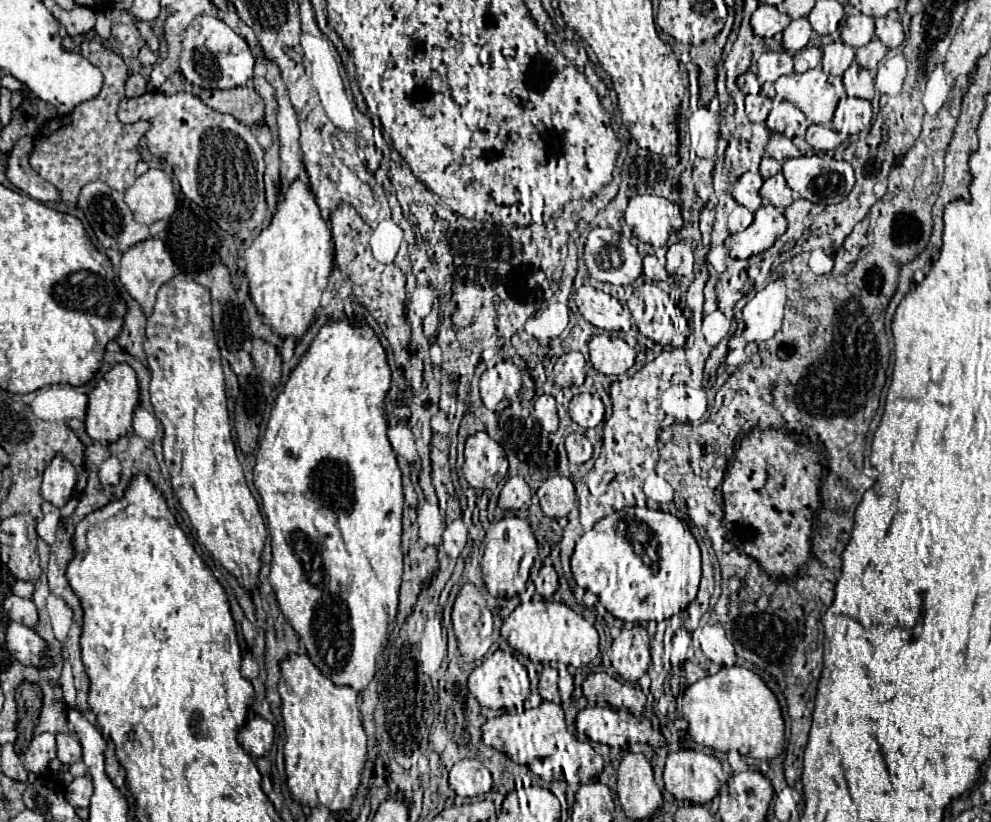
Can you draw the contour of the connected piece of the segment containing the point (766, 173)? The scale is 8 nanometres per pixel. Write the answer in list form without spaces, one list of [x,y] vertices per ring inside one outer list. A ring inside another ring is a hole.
[[[763,156],[763,160],[761,160],[761,176],[763,178],[769,178],[769,176],[773,176],[773,174],[777,174],[781,170],[781,164],[775,160],[775,158],[771,158],[771,156]]]

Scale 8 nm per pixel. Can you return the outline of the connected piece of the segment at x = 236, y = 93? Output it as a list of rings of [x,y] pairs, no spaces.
[[[243,86],[233,90],[195,90],[195,96],[199,96],[209,108],[219,110],[223,114],[233,114],[247,126],[259,126],[265,122],[265,104],[261,96]]]

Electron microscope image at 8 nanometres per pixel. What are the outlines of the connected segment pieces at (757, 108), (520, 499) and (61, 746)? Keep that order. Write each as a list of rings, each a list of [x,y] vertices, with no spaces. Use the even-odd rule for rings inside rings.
[[[763,93],[747,95],[745,98],[745,111],[751,122],[764,123],[771,108],[772,100]]]
[[[513,476],[505,482],[501,496],[499,496],[499,508],[503,510],[527,510],[531,506],[531,490],[527,482],[521,476]]]
[[[57,734],[57,760],[65,766],[71,766],[73,762],[81,760],[81,746],[75,734]]]

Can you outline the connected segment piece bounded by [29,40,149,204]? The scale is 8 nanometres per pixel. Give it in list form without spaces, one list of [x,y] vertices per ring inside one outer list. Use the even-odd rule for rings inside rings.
[[[99,40],[83,42],[81,54],[101,70],[103,88],[93,100],[81,102],[69,116],[49,120],[41,128],[29,160],[31,168],[41,178],[61,190],[61,198],[65,204],[77,204],[81,188],[95,180],[109,184],[117,192],[125,192],[135,182],[135,166],[141,160],[137,144],[149,128],[147,122],[127,126],[117,120],[117,108],[125,96],[127,80],[127,66],[123,58],[107,50]]]

